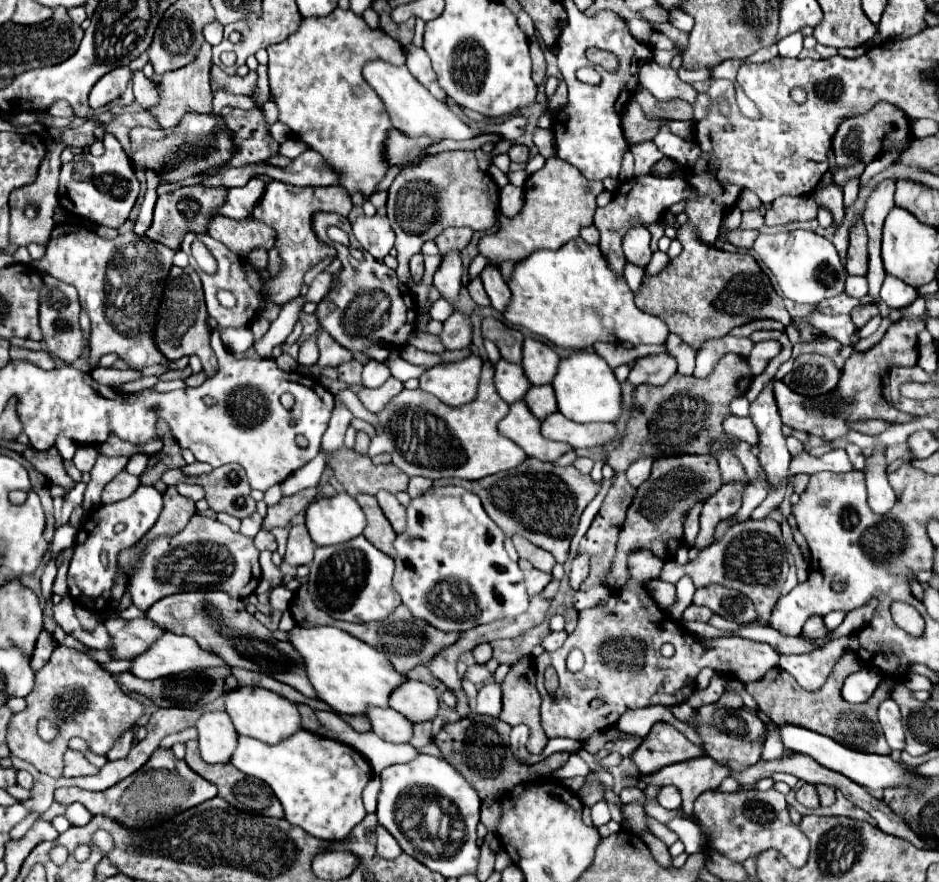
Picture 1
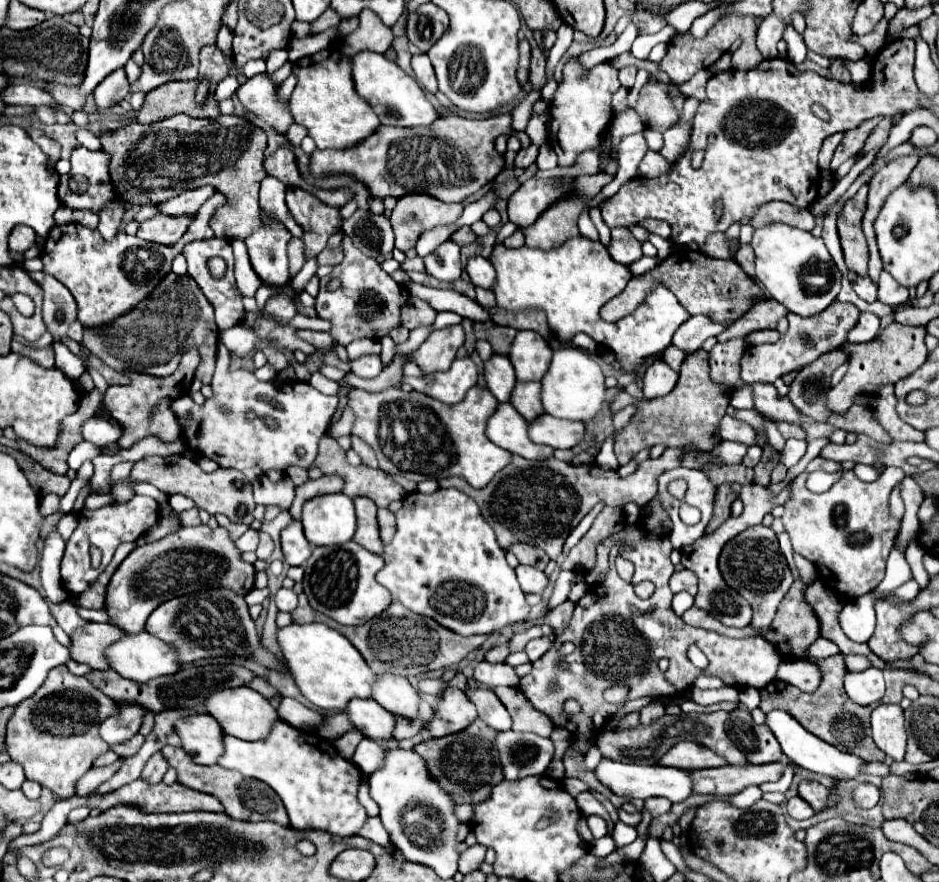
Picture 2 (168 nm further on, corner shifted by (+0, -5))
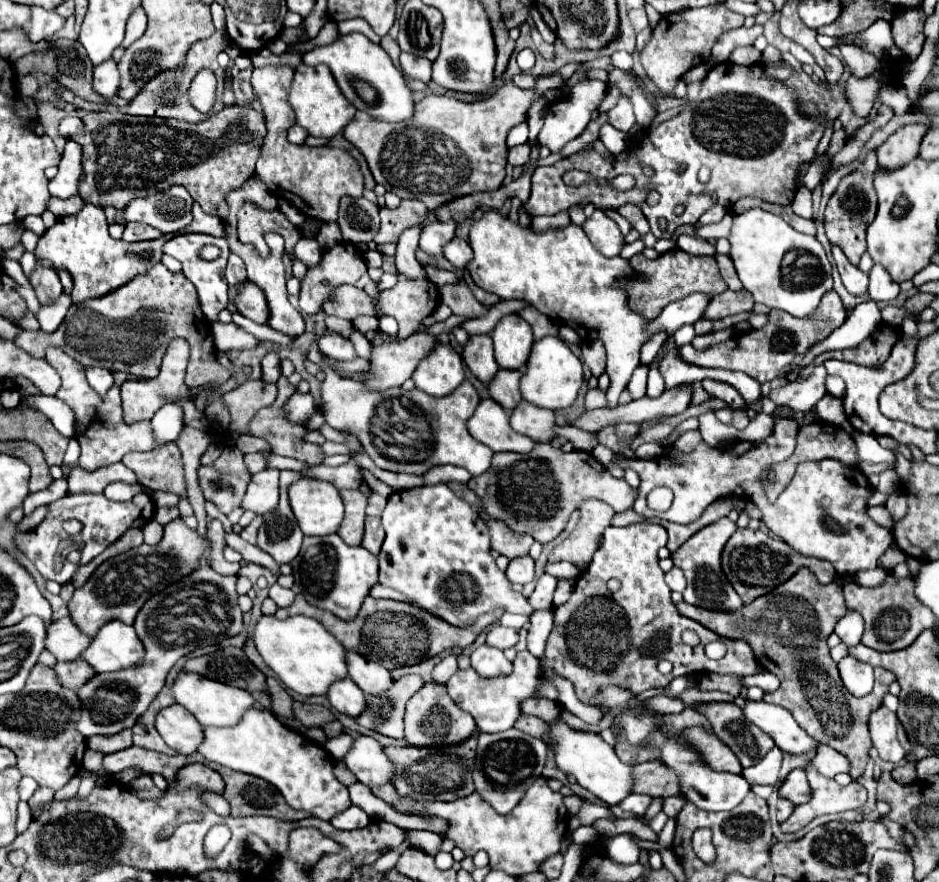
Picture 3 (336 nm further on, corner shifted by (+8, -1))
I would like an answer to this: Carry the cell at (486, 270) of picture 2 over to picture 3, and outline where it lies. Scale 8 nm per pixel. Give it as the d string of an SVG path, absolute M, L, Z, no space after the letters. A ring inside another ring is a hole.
M453 238L453 240L443 248L443 254L445 254L445 258L447 258L455 268L459 268L459 270L465 270L467 264L473 260L473 250L471 250L471 246L469 246L465 240L461 240L461 238Z

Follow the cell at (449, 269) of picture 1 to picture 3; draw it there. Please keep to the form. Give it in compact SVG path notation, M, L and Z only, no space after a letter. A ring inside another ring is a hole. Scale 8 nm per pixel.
M429 222L423 226L421 232L421 250L427 252L431 258L443 258L443 246L449 244L455 236L455 224L453 222Z

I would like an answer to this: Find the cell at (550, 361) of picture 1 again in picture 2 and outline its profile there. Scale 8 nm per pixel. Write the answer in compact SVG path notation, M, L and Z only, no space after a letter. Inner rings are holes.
M519 330L509 350L509 360L521 382L541 380L549 368L551 356L553 352L547 340L533 330Z

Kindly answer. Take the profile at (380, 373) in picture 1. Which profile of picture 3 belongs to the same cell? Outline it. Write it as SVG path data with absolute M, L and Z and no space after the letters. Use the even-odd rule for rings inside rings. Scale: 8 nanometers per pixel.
M323 334L319 338L319 350L335 360L355 360L357 358L357 352L351 344L351 340L347 338L341 338L337 334Z

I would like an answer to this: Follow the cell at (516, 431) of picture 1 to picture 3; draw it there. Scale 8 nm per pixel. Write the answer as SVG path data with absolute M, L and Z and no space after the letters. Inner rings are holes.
M493 398L479 402L475 414L467 422L475 440L487 444L493 452L531 452L535 442L517 434L509 424L509 414Z

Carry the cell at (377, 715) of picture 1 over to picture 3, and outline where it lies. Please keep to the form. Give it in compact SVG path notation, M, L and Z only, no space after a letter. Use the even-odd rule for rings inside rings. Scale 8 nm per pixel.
M347 678L343 682L335 682L335 686L331 686L327 698L337 712L347 714L351 718L361 716L367 708L365 694L359 690L359 686L355 686L355 682L351 678Z

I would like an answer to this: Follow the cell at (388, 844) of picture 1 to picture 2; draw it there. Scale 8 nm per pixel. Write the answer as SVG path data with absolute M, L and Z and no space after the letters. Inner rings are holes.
M375 816L375 818L367 818L367 820L369 820L369 822L363 824L363 830L359 830L359 836L369 838L369 840L373 840L375 844L389 846L389 834L387 834L387 830L383 828L383 824L379 822L381 818Z

